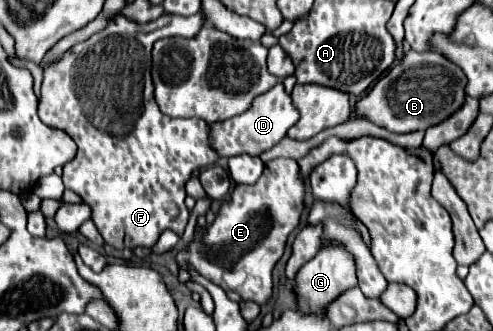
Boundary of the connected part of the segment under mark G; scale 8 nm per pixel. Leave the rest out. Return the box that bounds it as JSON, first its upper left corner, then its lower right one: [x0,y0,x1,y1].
[294,243,356,315]

